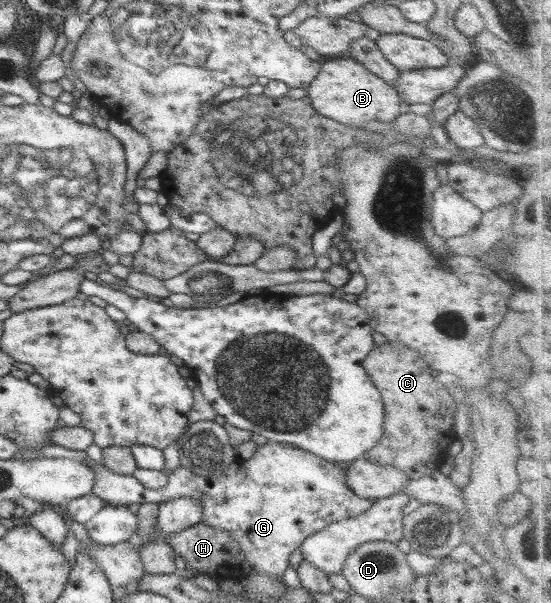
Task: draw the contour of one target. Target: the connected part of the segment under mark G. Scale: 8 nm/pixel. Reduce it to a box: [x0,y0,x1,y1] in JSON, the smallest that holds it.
[39,443,374,579]

